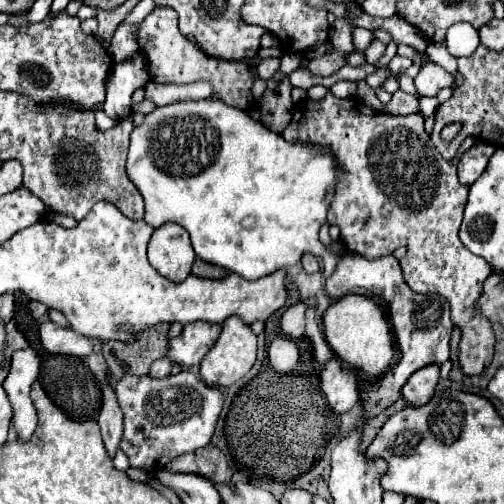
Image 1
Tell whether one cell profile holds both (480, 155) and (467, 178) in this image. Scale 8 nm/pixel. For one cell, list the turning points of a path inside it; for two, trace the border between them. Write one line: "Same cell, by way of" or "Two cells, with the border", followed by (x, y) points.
Same cell, by way of (472, 164)

